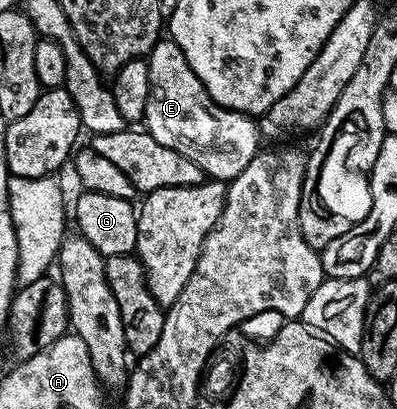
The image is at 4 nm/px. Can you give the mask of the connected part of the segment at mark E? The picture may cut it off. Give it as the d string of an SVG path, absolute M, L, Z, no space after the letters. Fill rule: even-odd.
M160 39L146 60L147 70L150 71L150 96L144 112L145 130L164 147L176 150L197 163L198 167L203 169L205 176L211 180L227 183L240 175L249 166L250 160L256 157L260 147L258 143L260 144L262 138L257 120L246 113L230 111L214 103L176 41Z

